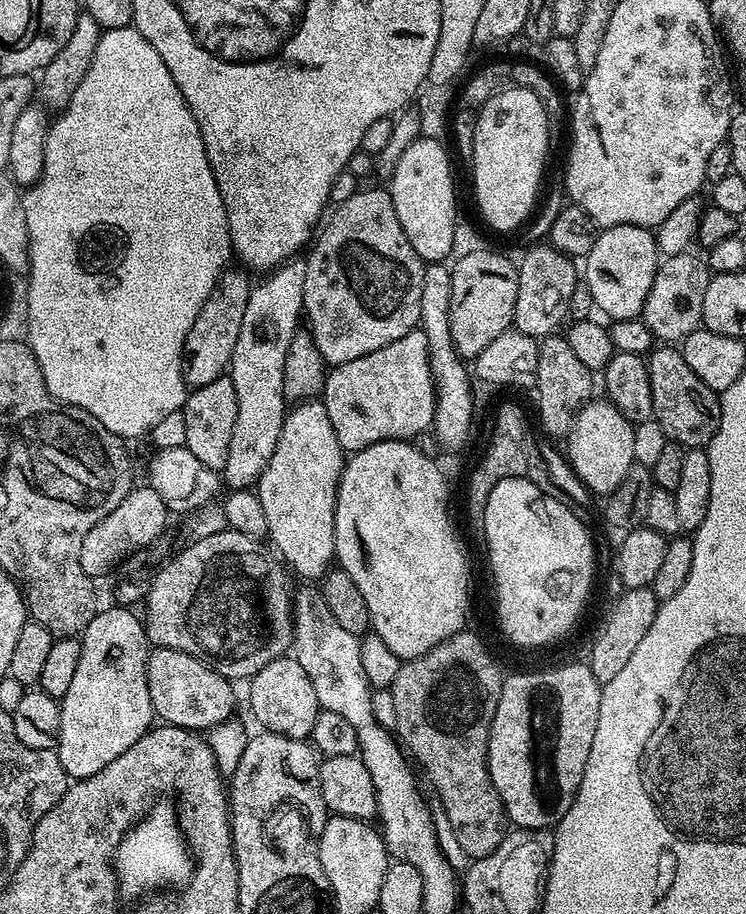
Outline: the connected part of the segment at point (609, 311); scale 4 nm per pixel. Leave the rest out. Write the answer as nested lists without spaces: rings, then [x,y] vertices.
[[[614,226],[603,229],[597,235],[594,246],[588,256],[582,260],[582,280],[588,285],[592,295],[593,305],[600,308],[608,315],[609,321],[634,320],[641,315],[643,304],[646,302],[647,294],[650,293],[654,283],[656,268],[662,261],[661,254],[656,248],[656,237],[651,231],[642,226]]]

